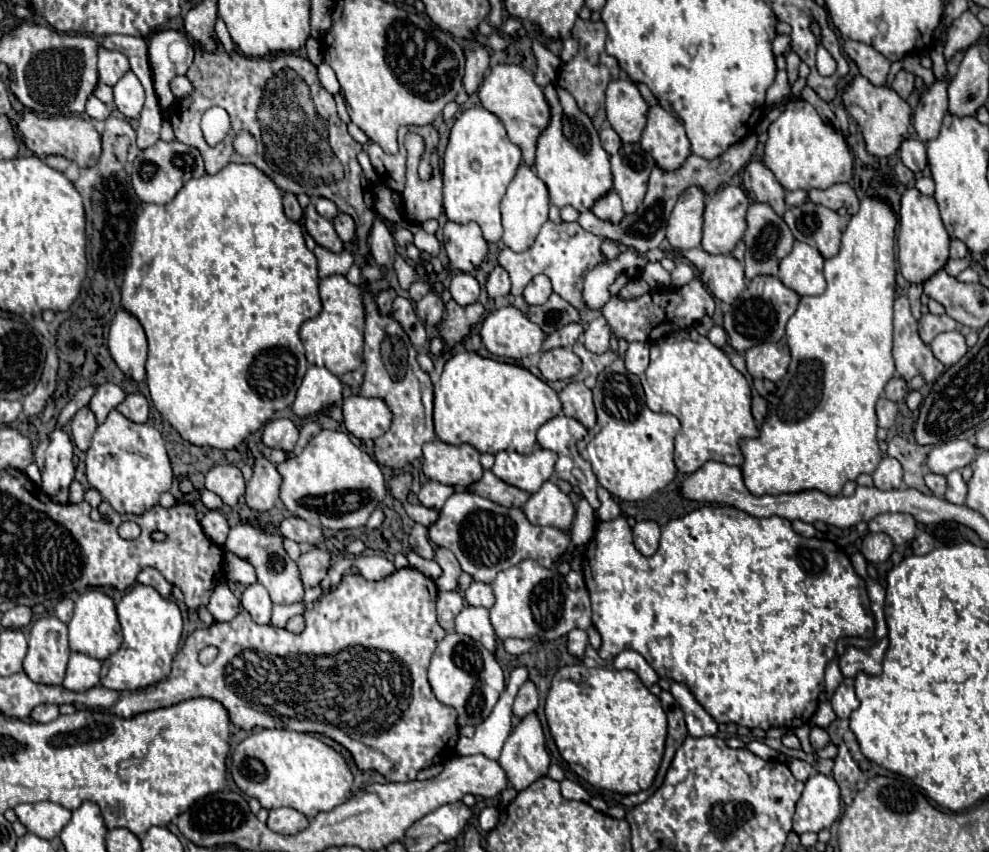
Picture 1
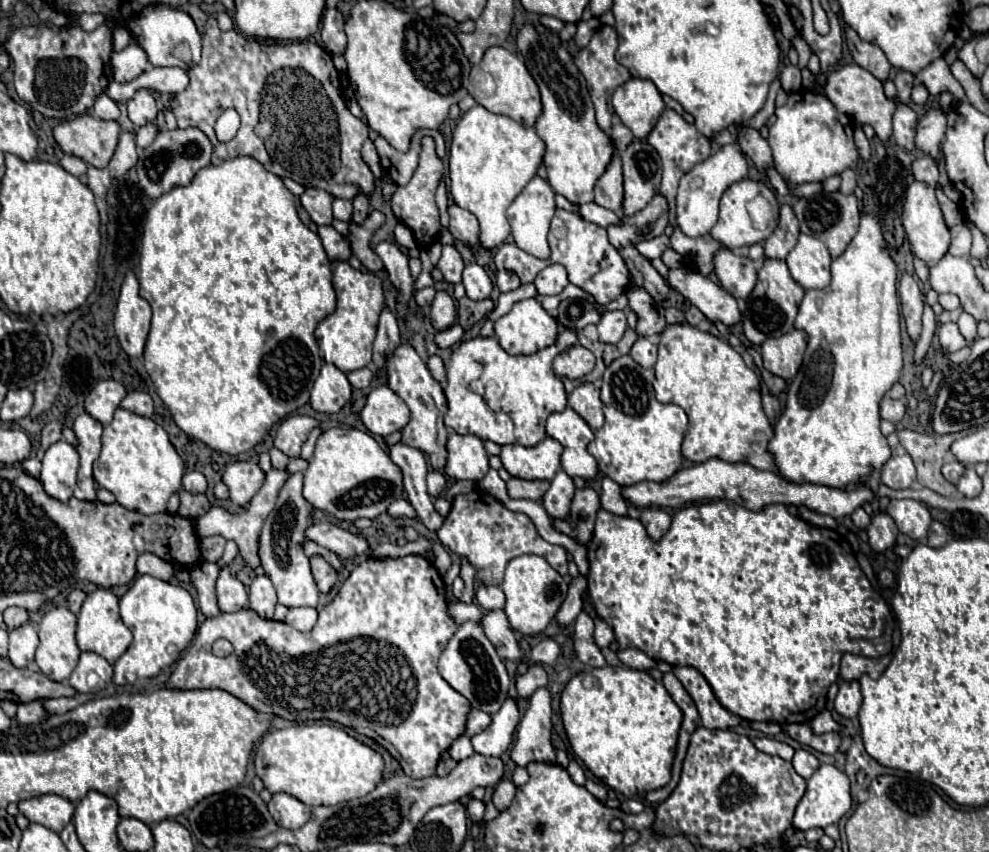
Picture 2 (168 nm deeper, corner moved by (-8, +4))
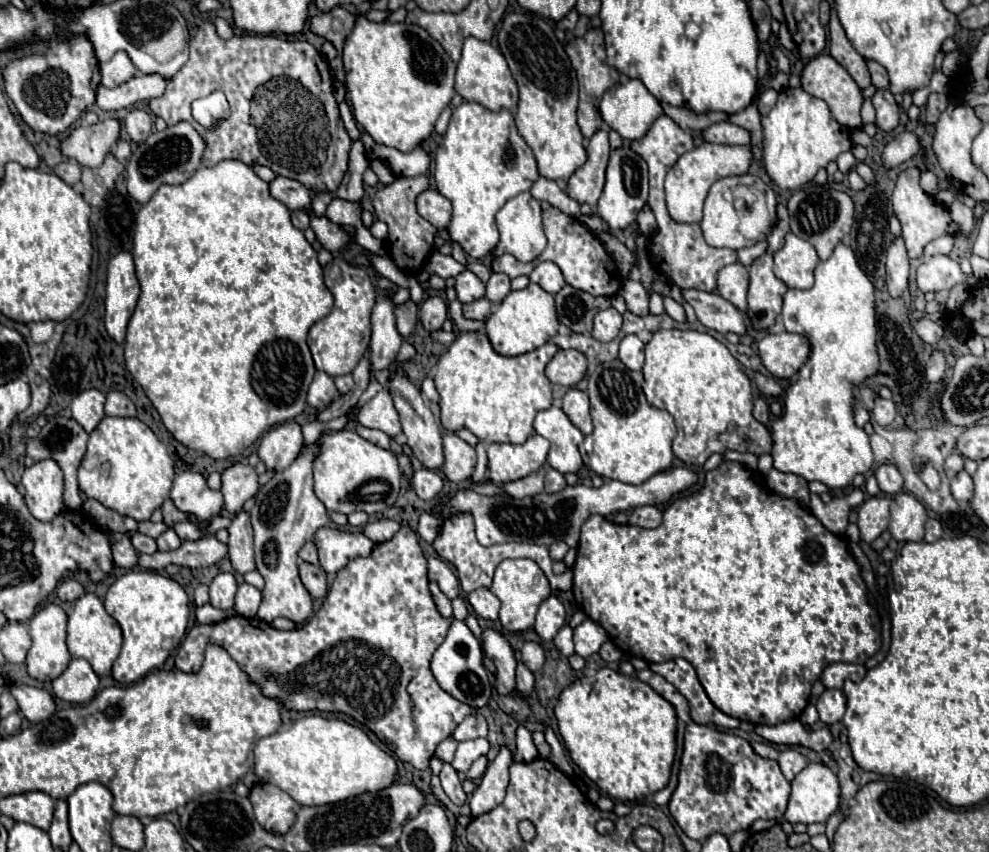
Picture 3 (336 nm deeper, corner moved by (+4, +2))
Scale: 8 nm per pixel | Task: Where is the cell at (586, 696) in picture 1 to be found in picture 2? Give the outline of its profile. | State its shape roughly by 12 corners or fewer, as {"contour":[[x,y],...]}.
{"contour":[[646,671],[578,673],[574,753],[626,797],[670,781],[682,711]]}

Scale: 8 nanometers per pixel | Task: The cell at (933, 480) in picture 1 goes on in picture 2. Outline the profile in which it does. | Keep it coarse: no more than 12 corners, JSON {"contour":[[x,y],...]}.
{"contour":[[960,461],[944,463],[942,473],[950,483],[958,483],[966,465]]}

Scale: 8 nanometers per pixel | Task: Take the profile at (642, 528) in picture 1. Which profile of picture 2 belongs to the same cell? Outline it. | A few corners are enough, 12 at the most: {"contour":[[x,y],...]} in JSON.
{"contour":[[644,509],[640,521],[654,541],[668,531],[670,515]]}

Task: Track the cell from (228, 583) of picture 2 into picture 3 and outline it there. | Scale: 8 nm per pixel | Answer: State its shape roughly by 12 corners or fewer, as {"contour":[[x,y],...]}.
{"contour":[[218,573],[210,583],[210,605],[232,609],[236,579]]}

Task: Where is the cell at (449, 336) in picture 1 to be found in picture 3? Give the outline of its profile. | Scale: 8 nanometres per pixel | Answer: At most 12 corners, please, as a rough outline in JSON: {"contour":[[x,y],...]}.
{"contour":[[486,297],[464,305],[466,319],[484,321],[492,313]]}

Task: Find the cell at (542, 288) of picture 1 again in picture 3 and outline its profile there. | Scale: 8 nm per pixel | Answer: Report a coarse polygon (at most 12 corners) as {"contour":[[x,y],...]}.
{"contour":[[552,261],[536,265],[530,283],[552,295],[566,285]]}

